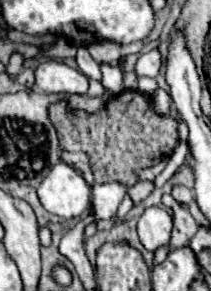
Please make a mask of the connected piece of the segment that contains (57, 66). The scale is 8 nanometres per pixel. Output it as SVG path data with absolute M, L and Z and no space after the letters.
M48 60L34 68L36 88L48 94L86 94L88 78L60 60Z

